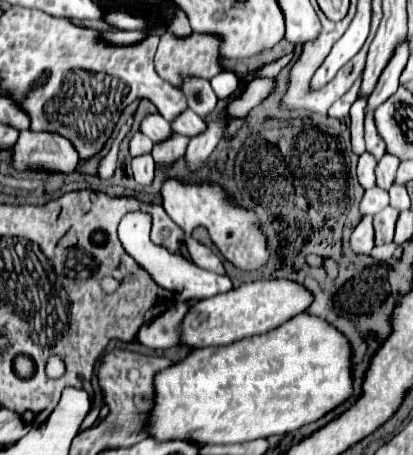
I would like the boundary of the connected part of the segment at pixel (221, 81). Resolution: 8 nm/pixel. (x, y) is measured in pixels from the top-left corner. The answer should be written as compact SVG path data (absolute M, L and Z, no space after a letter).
M226 69L222 73L218 73L218 77L212 77L210 83L212 83L212 89L216 91L216 95L220 95L220 97L226 95L226 99L232 97L236 93L236 89L240 87L238 75L232 71L226 71Z

